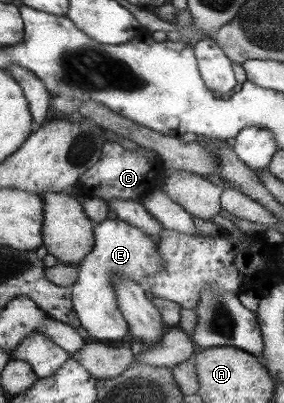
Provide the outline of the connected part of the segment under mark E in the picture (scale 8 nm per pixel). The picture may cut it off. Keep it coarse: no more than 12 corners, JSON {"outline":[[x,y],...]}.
{"outline":[[119,218],[95,225],[72,303],[97,342],[127,335],[114,283],[164,265],[158,242]]}

